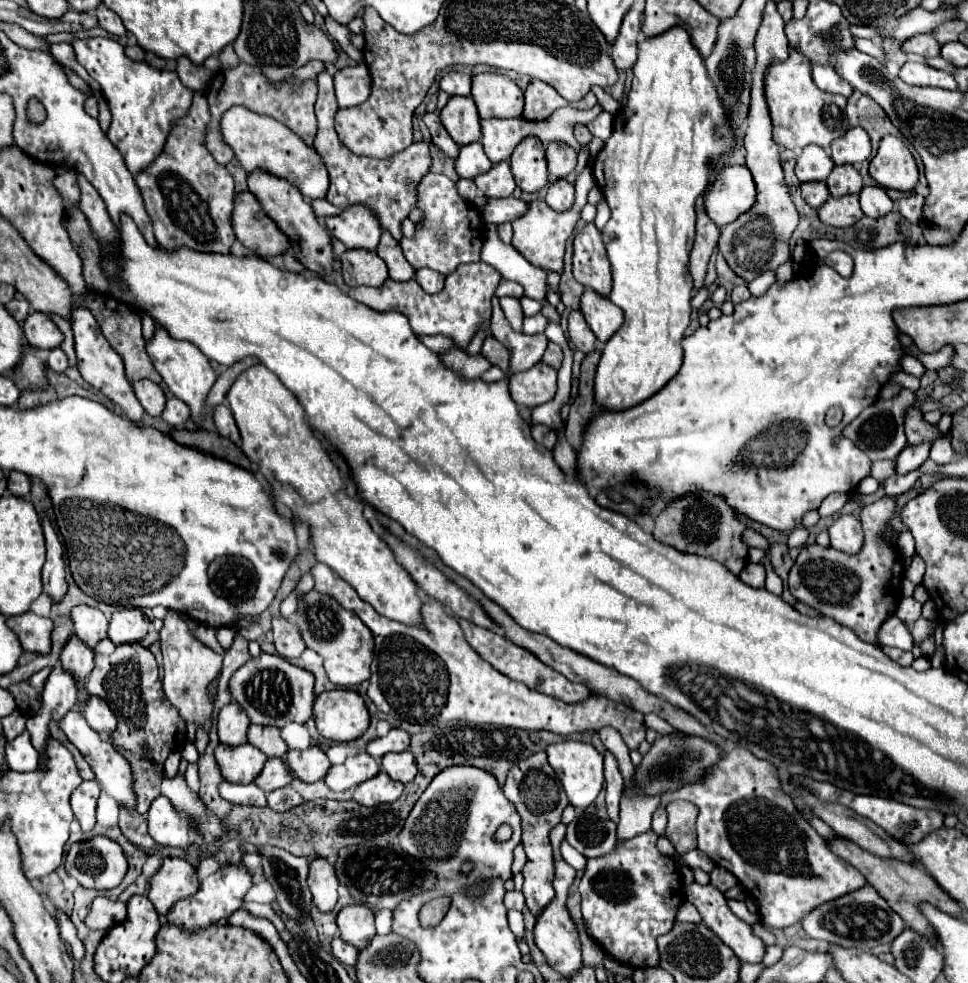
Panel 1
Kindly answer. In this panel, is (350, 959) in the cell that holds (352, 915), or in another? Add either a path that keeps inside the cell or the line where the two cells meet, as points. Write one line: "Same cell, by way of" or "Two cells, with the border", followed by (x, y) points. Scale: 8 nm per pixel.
Two cells, with the border (338, 934), (342, 937), (342, 940), (344, 940), (344, 942), (351, 944), (352, 946), (354, 946), (354, 948), (357, 948), (359, 951)

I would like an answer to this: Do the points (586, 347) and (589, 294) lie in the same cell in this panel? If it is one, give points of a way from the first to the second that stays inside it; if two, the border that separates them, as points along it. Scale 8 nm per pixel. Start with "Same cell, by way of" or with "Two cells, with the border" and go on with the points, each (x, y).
Two cells, with the border (579, 311), (582, 311), (590, 330), (596, 335), (599, 344)

